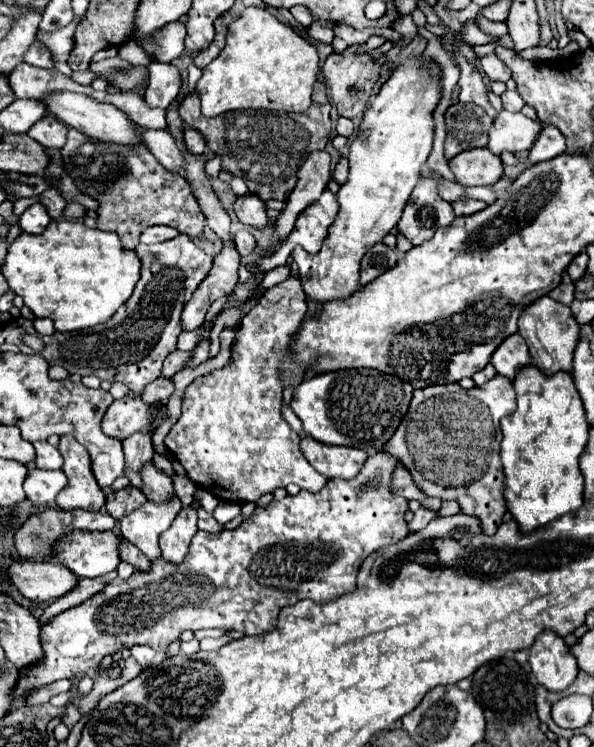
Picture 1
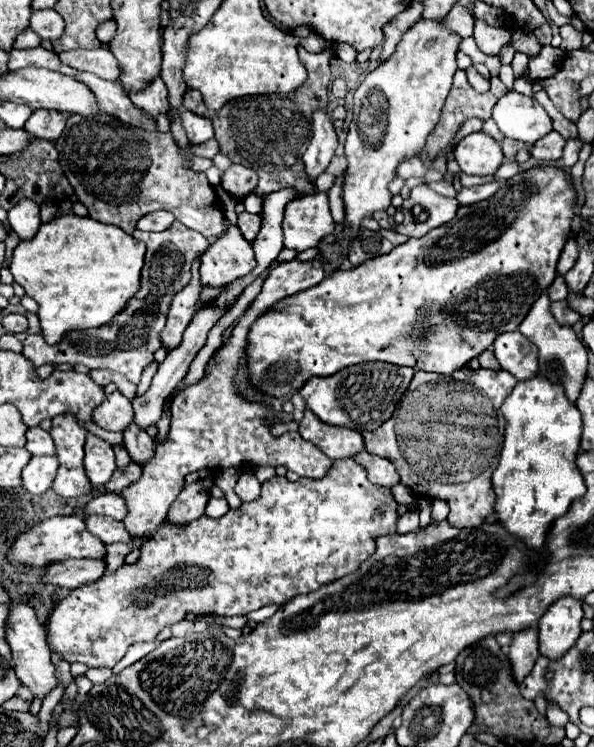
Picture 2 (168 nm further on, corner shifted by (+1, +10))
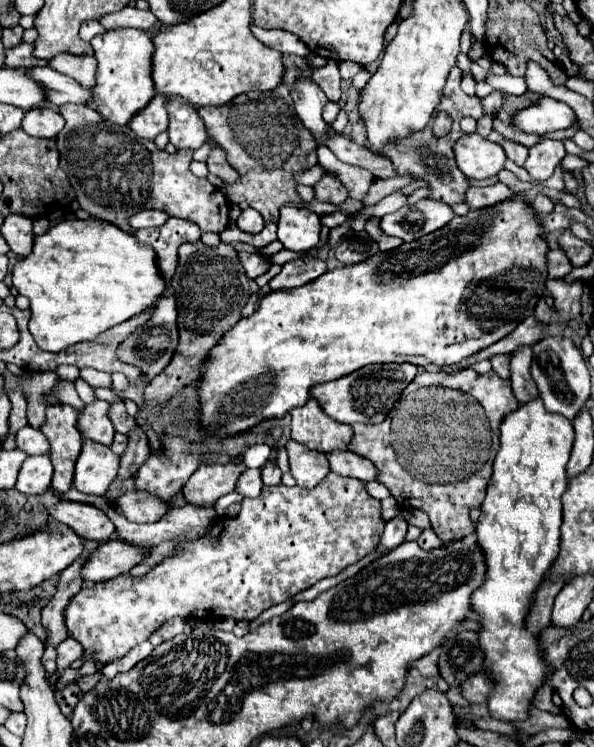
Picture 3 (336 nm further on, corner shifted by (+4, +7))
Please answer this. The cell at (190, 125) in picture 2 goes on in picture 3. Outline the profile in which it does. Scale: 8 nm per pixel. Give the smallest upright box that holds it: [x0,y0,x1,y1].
[166,99,208,149]

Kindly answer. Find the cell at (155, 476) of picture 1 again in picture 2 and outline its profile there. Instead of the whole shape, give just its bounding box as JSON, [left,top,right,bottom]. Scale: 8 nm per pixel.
[123,424,155,466]

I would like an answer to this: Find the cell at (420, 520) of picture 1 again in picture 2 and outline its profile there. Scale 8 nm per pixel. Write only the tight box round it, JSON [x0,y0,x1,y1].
[397,510,419,534]

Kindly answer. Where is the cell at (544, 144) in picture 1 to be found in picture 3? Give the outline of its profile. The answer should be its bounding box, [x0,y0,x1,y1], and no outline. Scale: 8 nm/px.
[524,139,564,181]

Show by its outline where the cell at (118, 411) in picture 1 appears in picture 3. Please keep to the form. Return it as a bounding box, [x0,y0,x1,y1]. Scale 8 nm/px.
[78,401,114,445]

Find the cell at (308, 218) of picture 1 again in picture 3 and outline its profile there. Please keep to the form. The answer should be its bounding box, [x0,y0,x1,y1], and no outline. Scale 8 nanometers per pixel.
[278,205,320,251]

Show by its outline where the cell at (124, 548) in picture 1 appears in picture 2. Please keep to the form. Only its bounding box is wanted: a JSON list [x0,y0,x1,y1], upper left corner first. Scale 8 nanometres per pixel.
[85,516,133,544]

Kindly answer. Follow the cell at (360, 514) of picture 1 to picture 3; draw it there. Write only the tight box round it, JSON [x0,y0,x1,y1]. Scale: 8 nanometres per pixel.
[66,473,384,663]

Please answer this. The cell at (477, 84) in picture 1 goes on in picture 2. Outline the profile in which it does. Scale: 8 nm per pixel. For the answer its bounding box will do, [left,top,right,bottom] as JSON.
[423,69,497,158]

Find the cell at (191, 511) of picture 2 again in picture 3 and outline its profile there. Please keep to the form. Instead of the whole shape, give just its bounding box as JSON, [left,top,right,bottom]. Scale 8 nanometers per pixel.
[184,457,246,505]

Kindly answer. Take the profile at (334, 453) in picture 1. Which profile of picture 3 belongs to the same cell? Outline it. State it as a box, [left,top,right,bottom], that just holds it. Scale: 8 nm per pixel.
[290,399,352,453]

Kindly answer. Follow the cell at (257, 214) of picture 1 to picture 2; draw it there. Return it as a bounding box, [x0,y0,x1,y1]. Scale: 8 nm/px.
[221,164,257,202]

